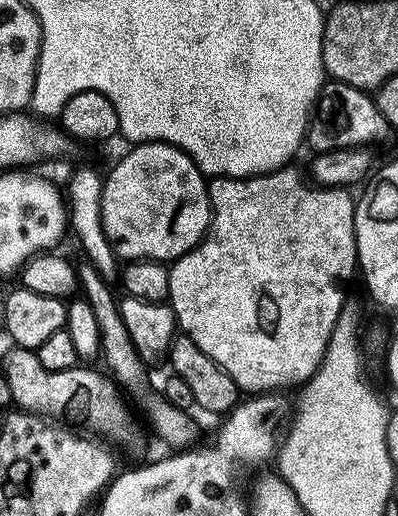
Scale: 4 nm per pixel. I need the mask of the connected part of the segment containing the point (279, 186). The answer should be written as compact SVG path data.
M290 165L287 167L282 167L279 171L273 171L269 175L258 175L253 179L213 179L209 183L209 200L213 206L213 223L209 227L209 234L205 236L204 241L191 252L190 255L185 255L182 259L176 260L172 264L171 270L173 272L169 275L170 268L163 263L155 263L152 261L133 261L124 268L123 271L123 282L125 281L125 291L124 294L130 299L138 299L145 303L153 304L164 304L166 302L165 298L168 297L168 302L171 304L172 311L177 317L177 327L180 328L182 332L191 341L195 341L195 345L199 345L199 349L203 349L203 353L207 353L207 357L211 357L211 361L215 361L215 365L219 365L219 369L223 369L227 373L227 377L231 377L231 381L235 381L235 385L242 393L248 393L250 396L264 395L266 393L281 393L286 389L285 387L297 387L300 388L302 385L309 382L317 376L317 370L323 365L325 360L325 354L329 348L329 342L331 337L335 333L335 325L339 321L339 313L343 309L347 298L347 292L341 288L341 283L349 283L358 274L359 268L357 265L357 234L355 233L355 217L357 216L357 203L355 199L352 199L350 192L345 189L320 187L316 185L311 185L310 180L300 175L300 173L295 169L296 166Z

